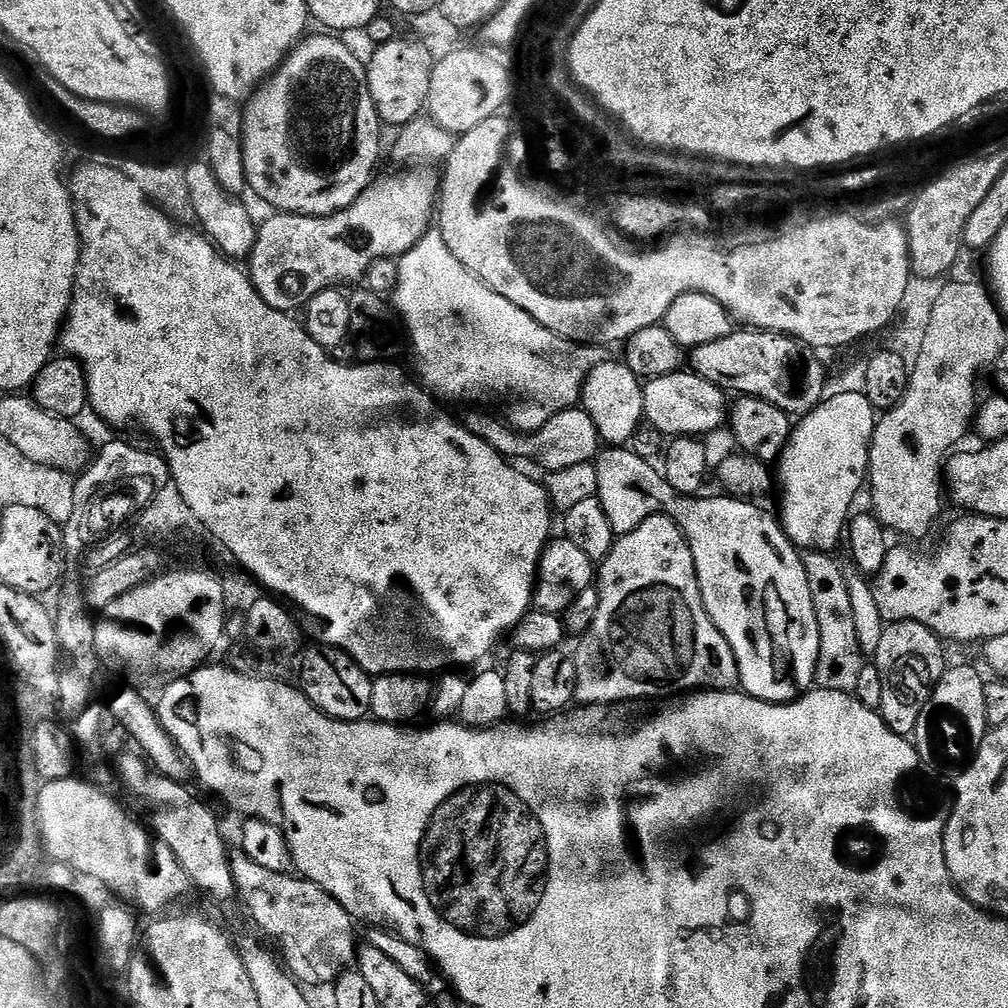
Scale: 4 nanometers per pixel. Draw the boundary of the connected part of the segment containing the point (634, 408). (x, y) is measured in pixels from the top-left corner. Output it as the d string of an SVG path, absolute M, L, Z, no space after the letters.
M605 358L591 374L584 379L582 407L594 420L600 432L600 439L608 446L624 446L639 430L644 419L644 384L639 376L619 359Z

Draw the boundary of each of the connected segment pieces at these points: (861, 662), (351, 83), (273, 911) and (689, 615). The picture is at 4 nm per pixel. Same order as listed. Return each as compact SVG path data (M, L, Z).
M808 550L801 555L815 617L818 618L819 658L813 683L818 688L854 694L866 663L866 653L858 641L858 630L855 629L847 573L843 572L834 558L831 553L818 550Z
M308 34L301 39L300 43L296 45L295 48L292 49L291 52L288 53L288 57L285 58L282 63L280 63L279 68L276 69L275 72L272 73L271 76L268 77L267 80L264 81L263 84L257 88L256 93L252 95L252 99L247 101L246 107L248 108L244 112L244 136L242 135L242 143L244 146L244 165L246 166L246 178L248 179L246 188L250 193L253 192L254 195L257 196L260 200L265 200L266 203L272 207L272 210L275 210L280 214L287 214L289 216L332 216L335 212L341 212L342 210L346 210L356 201L357 198L361 196L368 189L368 185L372 183L374 177L377 175L376 172L376 163L380 160L380 128L382 129L382 121L380 115L378 114L378 110L374 106L374 102L370 98L370 90L368 89L368 73L366 71L366 64L362 61L359 61L358 58L354 58L352 54L350 54L350 50L343 45L343 42L340 38L337 38L332 34L324 34L328 36L312 36L313 34Z
M247 858L241 861L232 865L239 903L244 903L259 931L277 944L289 973L304 986L334 985L356 959L358 939L353 916L329 892L299 874L266 870Z
M648 514L643 517L640 521L640 525L635 528L630 534L626 534L625 536L619 537L616 543L613 544L612 549L610 550L610 554L598 568L598 589L600 594L600 601L598 602L598 612L597 617L594 618L593 624L589 626L587 632L582 636L582 639L579 641L580 649L574 653L574 659L576 662L576 699L575 703L580 706L591 706L594 704L606 704L609 706L620 706L625 702L632 702L628 700L648 700L651 696L668 696L664 698L676 698L681 694L692 694L697 690L711 690L713 692L730 692L733 691L739 685L740 682L740 671L738 670L738 666L736 665L736 659L734 658L734 650L730 650L730 642L726 642L726 638L723 634L718 630L718 626L714 626L714 622L710 618L710 614L706 614L706 606L702 602L702 590L698 586L698 574L696 573L696 567L694 566L694 554L690 550L690 546L688 545L688 537L681 532L680 528L676 523L672 521L670 516L666 516L663 514Z

